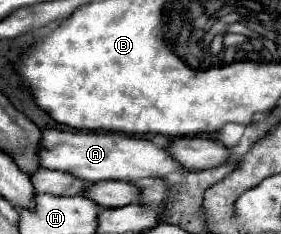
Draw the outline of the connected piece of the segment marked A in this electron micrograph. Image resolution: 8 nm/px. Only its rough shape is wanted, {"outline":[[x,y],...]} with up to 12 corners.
{"outline":[[43,131],[41,167],[89,183],[181,173],[149,139]]}

